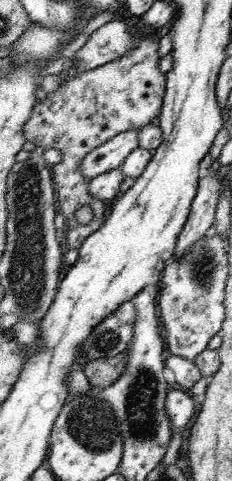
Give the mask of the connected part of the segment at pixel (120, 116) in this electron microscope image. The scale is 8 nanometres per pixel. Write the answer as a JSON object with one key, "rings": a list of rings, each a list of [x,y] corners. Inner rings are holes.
{"rings":[[[160,33],[151,36],[136,34],[130,54],[66,78],[58,90],[48,92],[44,101],[36,102],[28,122],[24,124],[26,140],[34,142],[44,151],[54,148],[62,154],[61,161],[49,167],[58,190],[58,206],[65,216],[64,238],[68,250],[78,250],[84,240],[96,232],[105,221],[104,202],[92,198],[88,190],[90,180],[78,172],[84,156],[117,134],[144,128],[151,120],[160,116],[166,86],[166,75],[158,69],[161,59],[158,57],[160,37]],[[80,206],[92,207],[94,218],[88,226],[77,228],[74,212]]]}

